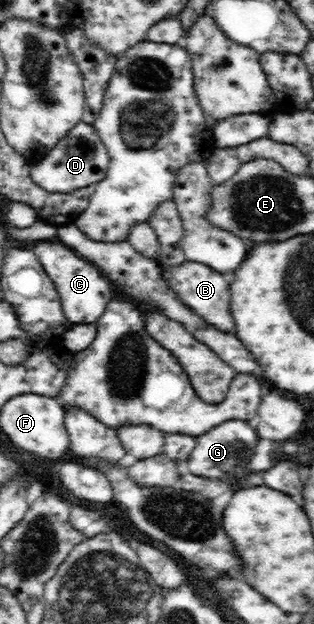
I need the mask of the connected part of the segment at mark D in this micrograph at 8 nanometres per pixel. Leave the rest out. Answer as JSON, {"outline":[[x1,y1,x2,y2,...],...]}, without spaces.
{"outline":[[78,122,54,148,50,149,50,154,31,164,30,176,46,192,68,194,102,181,106,176,109,160,108,149,103,145,94,127,85,122]]}

